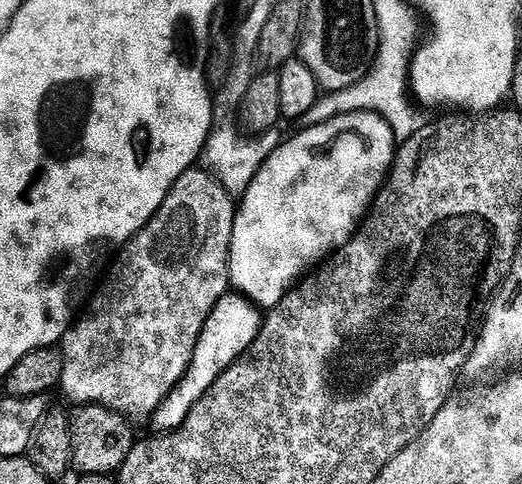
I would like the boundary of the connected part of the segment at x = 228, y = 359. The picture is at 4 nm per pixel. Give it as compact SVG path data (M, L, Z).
M238 293L223 295L201 329L201 337L193 349L193 357L187 372L181 376L179 384L164 397L161 406L155 410L154 430L159 433L176 431L182 425L183 419L189 417L193 405L197 405L197 401L213 385L213 381L217 381L217 377L221 377L221 373L229 369L229 365L236 363L249 349L249 345L253 345L260 326L260 308Z

